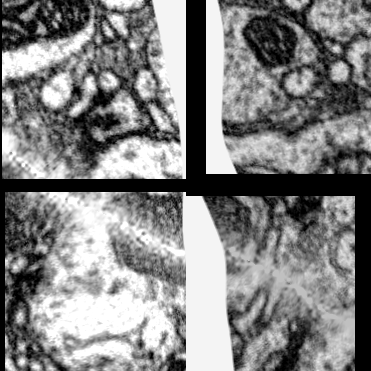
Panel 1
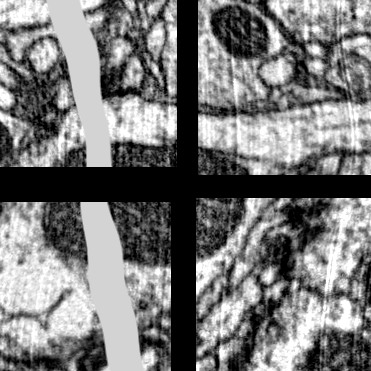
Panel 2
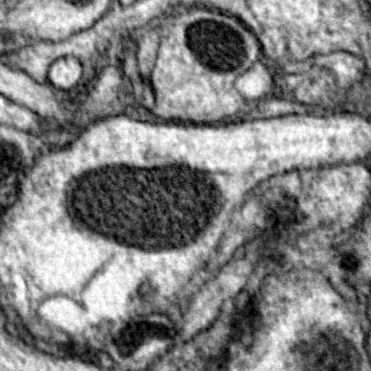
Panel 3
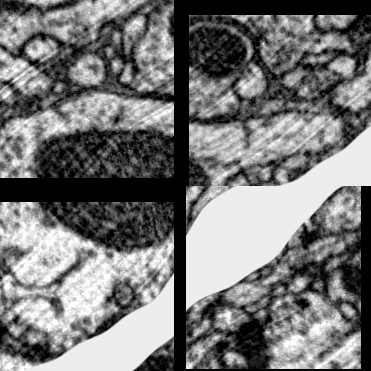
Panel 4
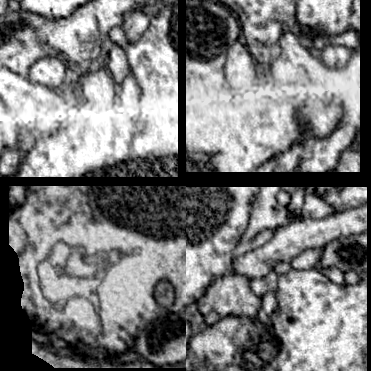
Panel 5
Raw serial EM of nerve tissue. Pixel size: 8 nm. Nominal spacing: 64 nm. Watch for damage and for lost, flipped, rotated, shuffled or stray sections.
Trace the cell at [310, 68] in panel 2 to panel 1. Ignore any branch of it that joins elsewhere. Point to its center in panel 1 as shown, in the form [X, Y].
[339, 71]

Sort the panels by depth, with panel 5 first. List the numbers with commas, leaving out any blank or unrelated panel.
5, 4, 3, 2, 1

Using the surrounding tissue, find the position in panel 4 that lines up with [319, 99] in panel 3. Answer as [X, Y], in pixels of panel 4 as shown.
[310, 96]

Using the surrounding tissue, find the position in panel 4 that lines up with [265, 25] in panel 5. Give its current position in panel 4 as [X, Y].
[281, 40]

